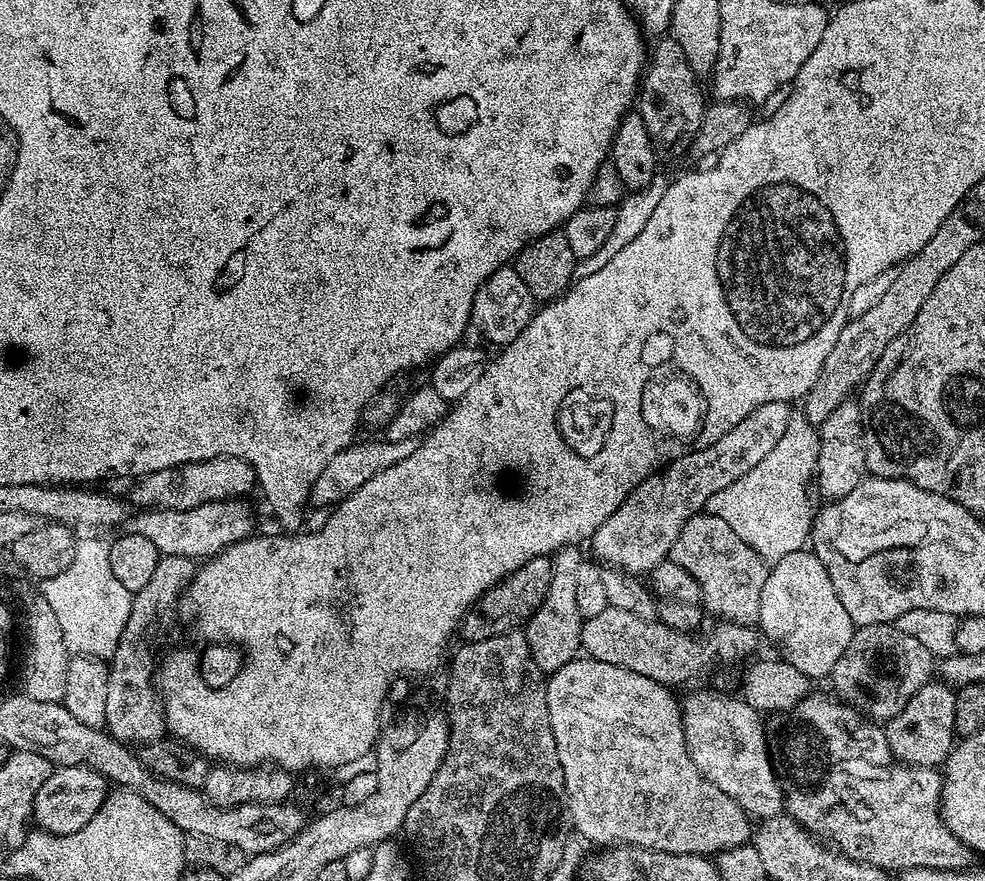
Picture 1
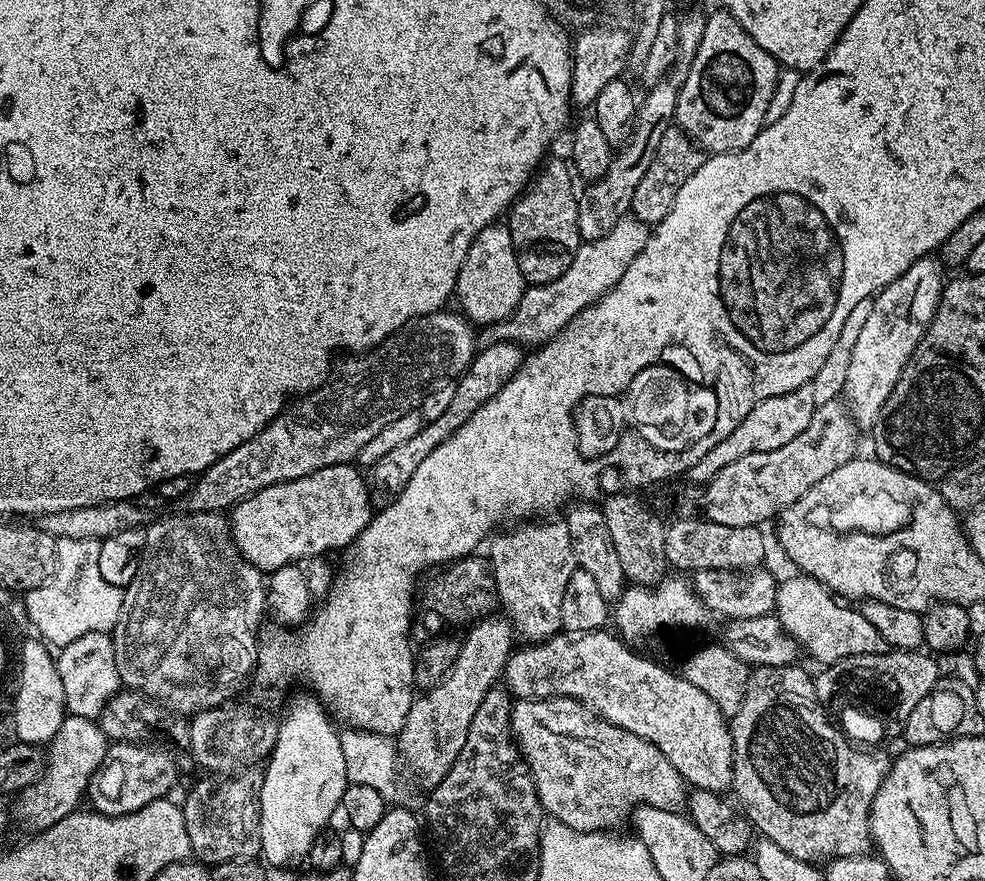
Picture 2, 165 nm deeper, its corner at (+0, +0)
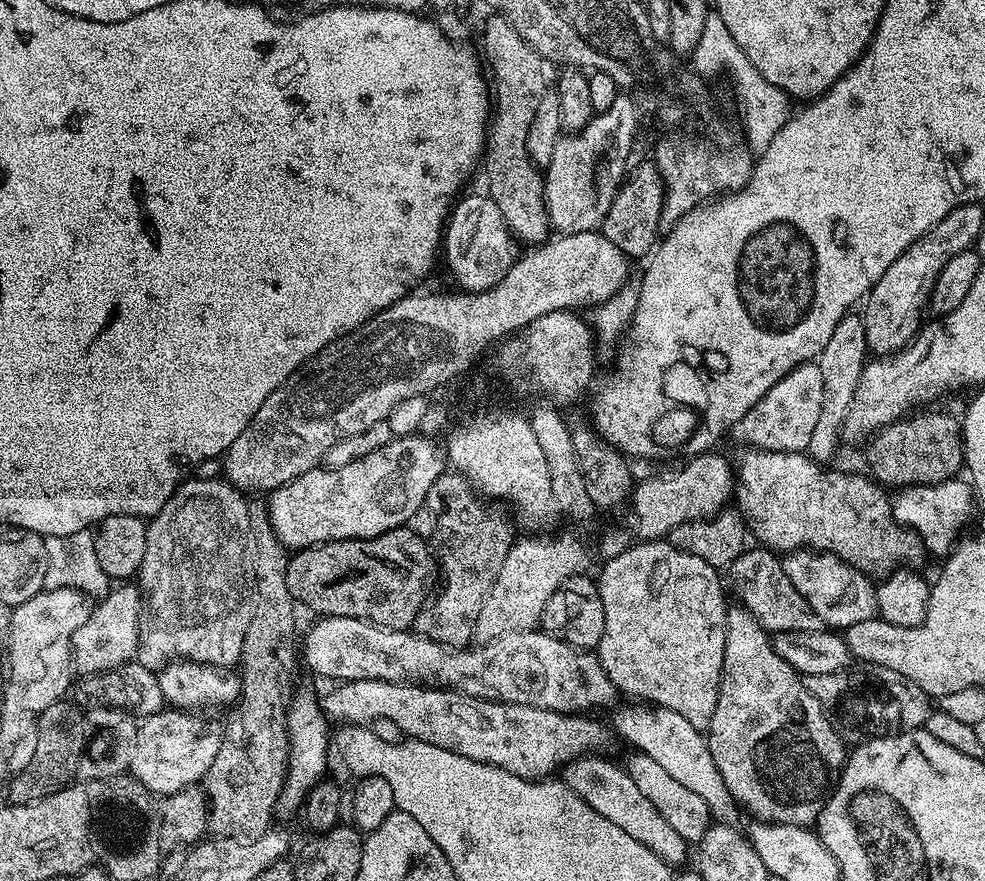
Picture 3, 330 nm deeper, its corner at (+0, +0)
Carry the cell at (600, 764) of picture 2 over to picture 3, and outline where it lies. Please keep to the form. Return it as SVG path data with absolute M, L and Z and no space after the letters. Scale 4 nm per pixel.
M349 680L341 683L328 697L323 697L322 707L336 722L347 722L352 726L368 726L376 718L390 718L401 728L405 737L421 740L434 746L442 746L454 754L462 754L483 764L493 764L510 770L527 780L539 780L553 775L558 766L563 766L578 756L599 753L608 744L609 729L590 720L586 714L551 712L529 704L502 704L499 700L479 700L464 692L446 688L425 688L422 684L410 684L395 680Z

